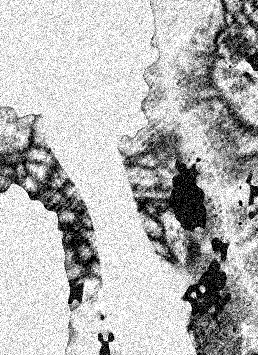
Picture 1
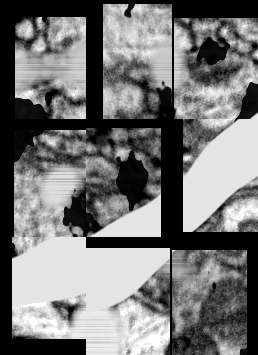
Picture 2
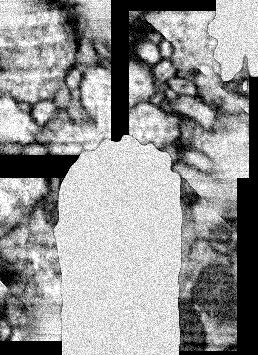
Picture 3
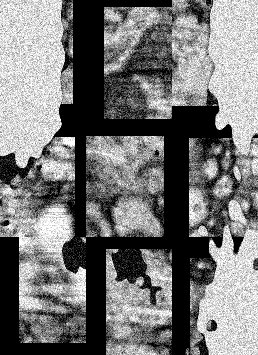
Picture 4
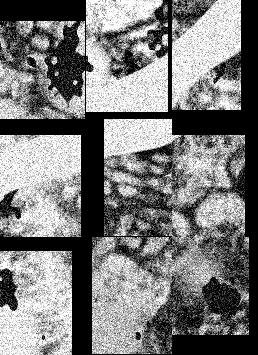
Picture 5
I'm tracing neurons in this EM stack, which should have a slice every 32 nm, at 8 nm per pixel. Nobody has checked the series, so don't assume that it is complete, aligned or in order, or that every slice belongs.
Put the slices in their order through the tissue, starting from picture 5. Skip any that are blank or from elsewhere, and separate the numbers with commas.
5, 4, 3, 2, 1

